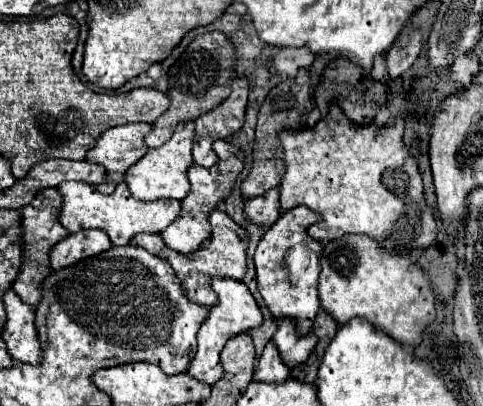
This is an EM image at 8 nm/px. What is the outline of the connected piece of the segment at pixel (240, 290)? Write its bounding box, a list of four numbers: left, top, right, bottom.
[187,279,263,385]

